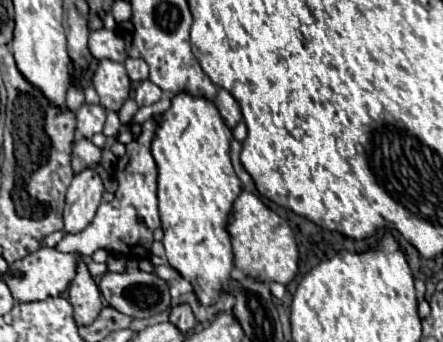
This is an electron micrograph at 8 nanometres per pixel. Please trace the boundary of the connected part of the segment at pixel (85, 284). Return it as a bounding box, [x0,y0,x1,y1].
[70,259,102,325]

